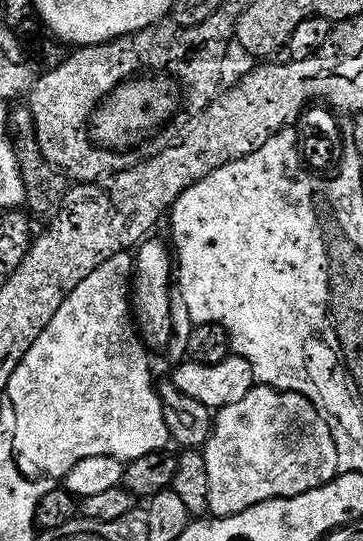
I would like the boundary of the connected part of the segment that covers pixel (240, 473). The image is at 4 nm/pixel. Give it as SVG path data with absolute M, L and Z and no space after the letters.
M261 385L249 389L238 404L223 406L215 415L204 454L208 481L207 513L212 518L229 518L263 502L302 496L327 482L335 482L341 469L340 454L320 417L321 413L302 395L284 394Z

